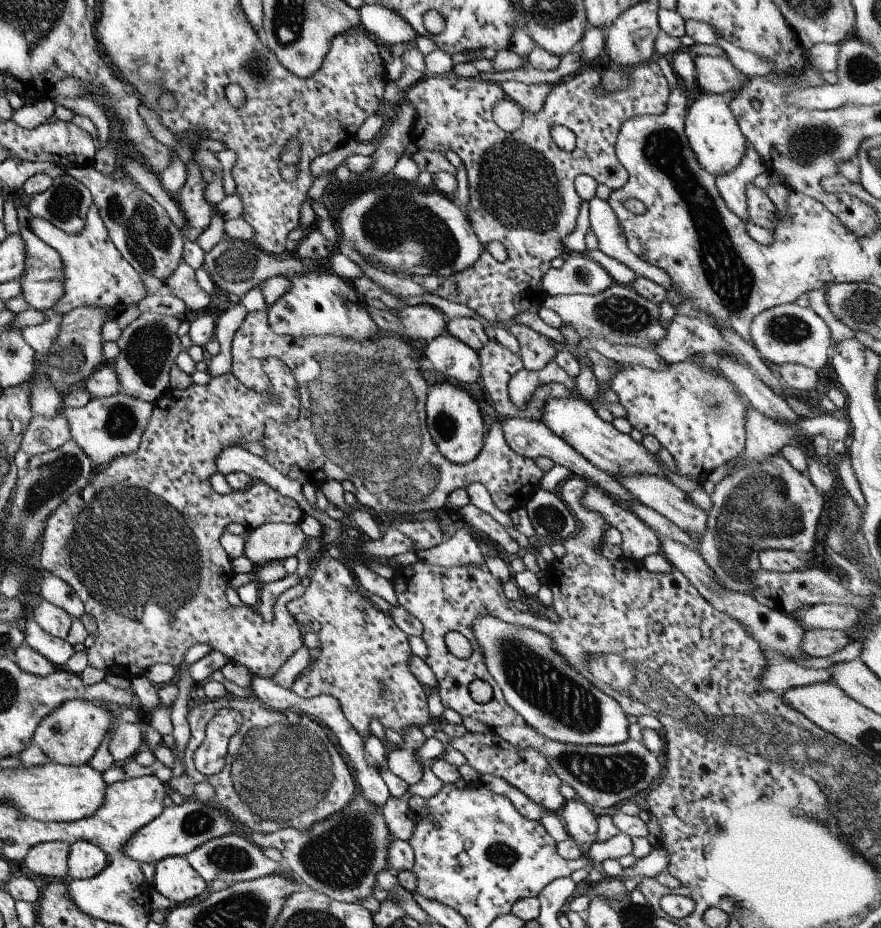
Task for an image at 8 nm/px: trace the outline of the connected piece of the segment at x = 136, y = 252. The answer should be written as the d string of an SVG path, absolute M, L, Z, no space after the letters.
M92 164L68 165L66 174L87 188L109 240L136 274L153 276L162 283L173 274L177 264L182 261L183 238L168 212L149 194L133 186L131 182L125 182L125 179L110 180L107 175L97 172Z

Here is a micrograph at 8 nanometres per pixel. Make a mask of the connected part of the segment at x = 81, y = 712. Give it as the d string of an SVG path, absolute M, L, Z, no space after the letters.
M68 700L57 706L34 731L31 745L36 746L49 758L49 762L80 766L88 764L107 728L113 724L113 715L103 705L83 700Z

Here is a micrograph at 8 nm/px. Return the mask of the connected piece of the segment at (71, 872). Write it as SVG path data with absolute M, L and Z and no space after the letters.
M77 841L69 845L66 860L67 879L87 879L96 876L108 863L108 853L93 843Z

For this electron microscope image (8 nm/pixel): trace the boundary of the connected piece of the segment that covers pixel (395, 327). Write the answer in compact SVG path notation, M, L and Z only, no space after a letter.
M429 305L405 306L394 310L367 307L369 318L383 332L397 334L408 342L429 342L444 334L447 318Z

